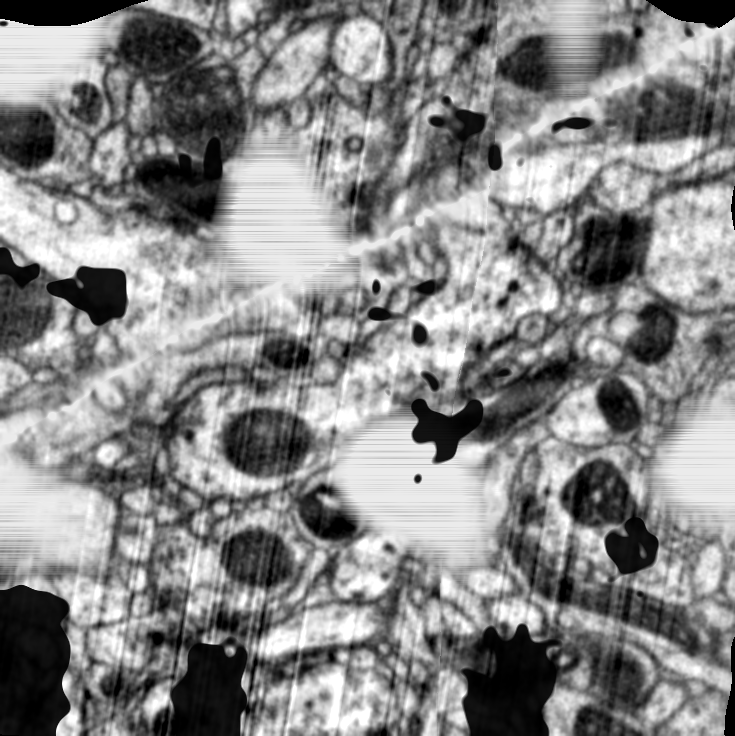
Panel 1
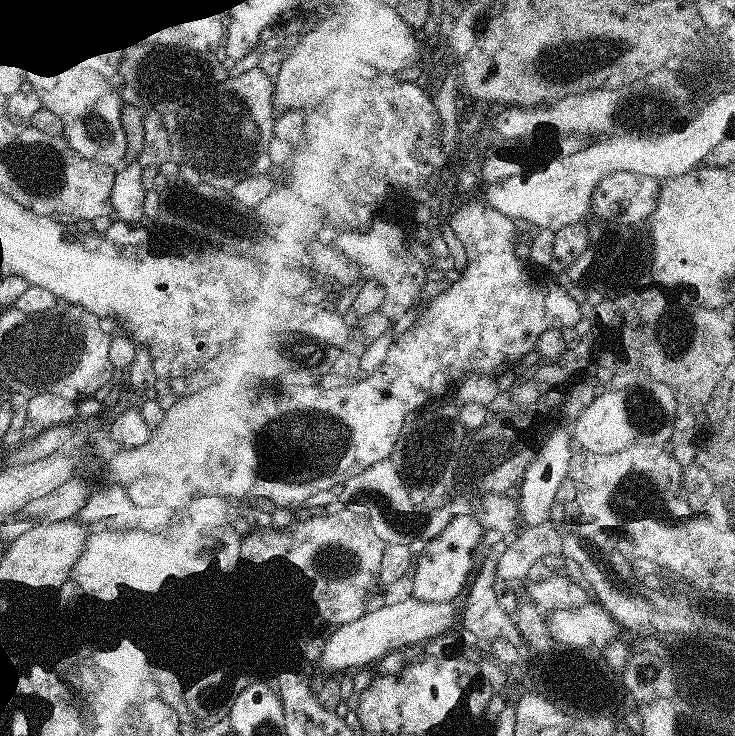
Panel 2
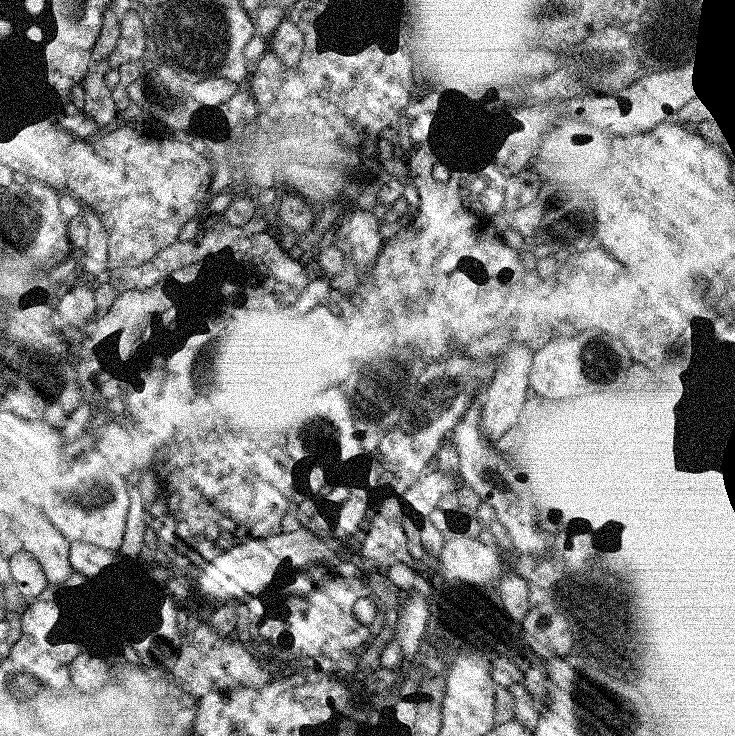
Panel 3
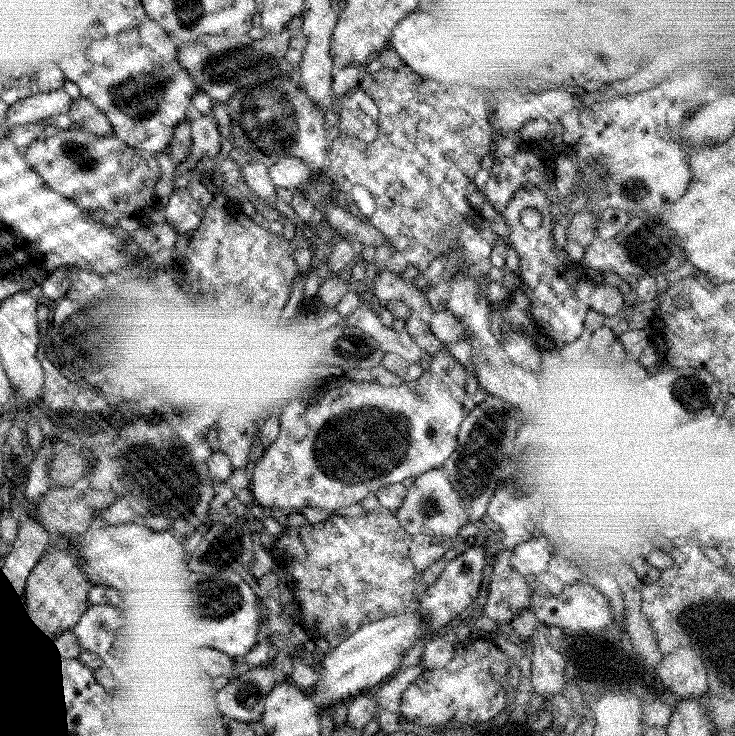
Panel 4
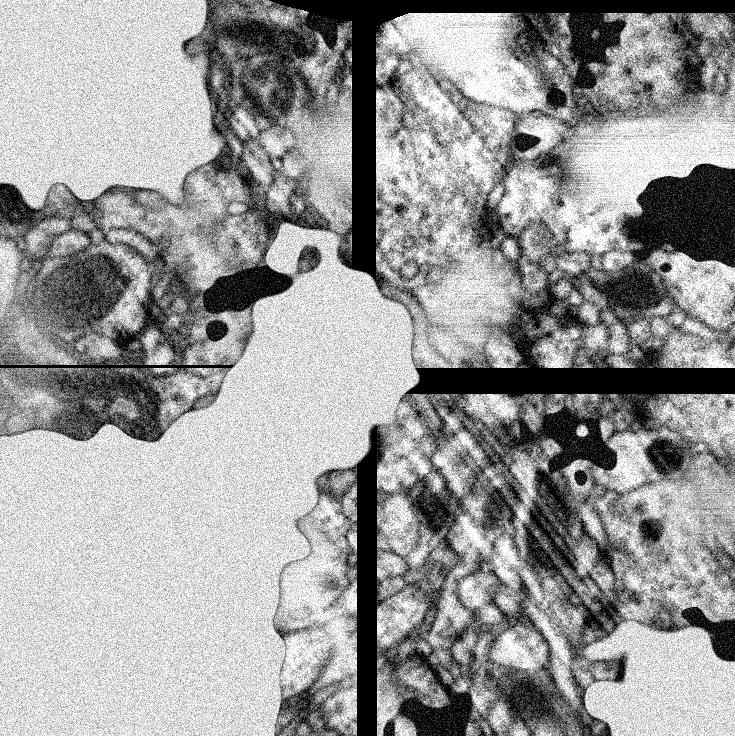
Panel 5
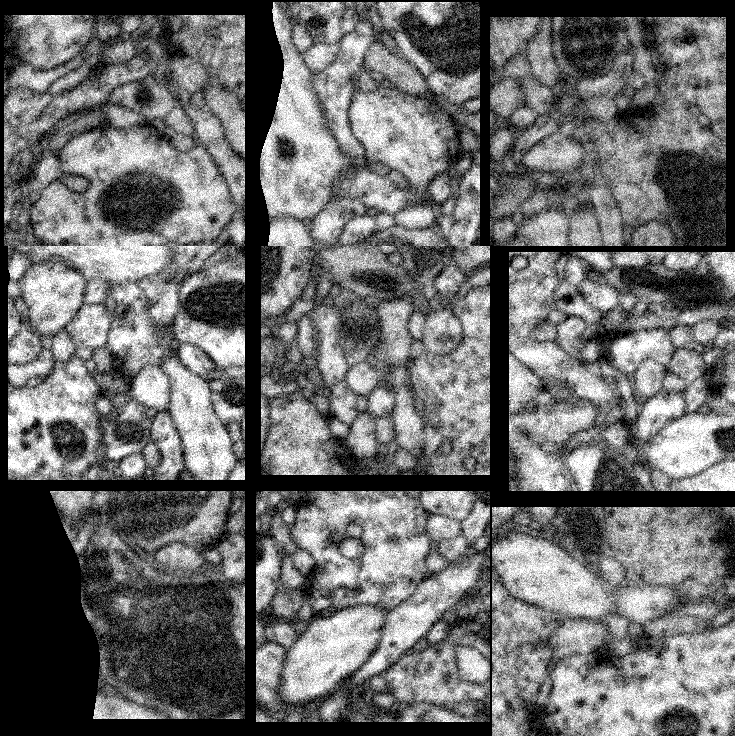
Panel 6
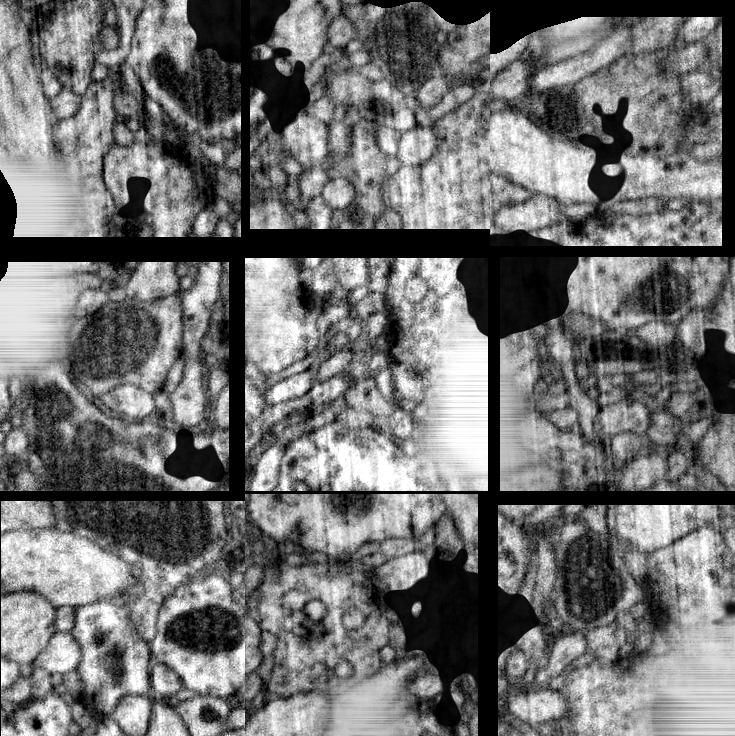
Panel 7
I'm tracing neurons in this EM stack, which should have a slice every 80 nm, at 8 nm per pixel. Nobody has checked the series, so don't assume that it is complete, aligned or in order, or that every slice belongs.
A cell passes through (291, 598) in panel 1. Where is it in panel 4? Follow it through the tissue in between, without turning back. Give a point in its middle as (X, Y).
(425, 550)

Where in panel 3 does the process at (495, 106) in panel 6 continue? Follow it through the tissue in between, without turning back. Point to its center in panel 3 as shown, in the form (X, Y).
(423, 497)

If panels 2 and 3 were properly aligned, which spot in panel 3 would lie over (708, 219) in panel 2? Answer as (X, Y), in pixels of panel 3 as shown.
(663, 181)

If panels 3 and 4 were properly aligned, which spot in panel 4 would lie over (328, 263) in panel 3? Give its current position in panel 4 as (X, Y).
(433, 324)

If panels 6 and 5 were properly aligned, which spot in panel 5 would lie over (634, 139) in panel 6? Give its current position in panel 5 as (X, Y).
(595, 634)

